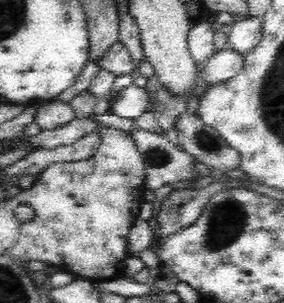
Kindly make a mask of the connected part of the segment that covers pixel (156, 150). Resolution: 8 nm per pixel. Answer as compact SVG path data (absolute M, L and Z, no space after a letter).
M134 127L129 135L135 140L146 165L144 188L152 192L160 190L164 184L180 180L192 180L198 176L195 158L180 145L170 141L166 134L150 132Z

